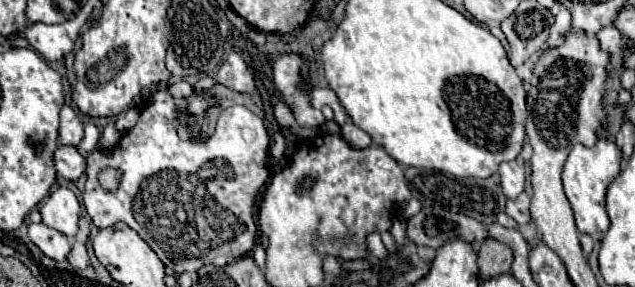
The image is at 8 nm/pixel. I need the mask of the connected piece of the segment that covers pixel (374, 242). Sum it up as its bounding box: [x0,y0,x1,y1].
[367,234,387,258]

